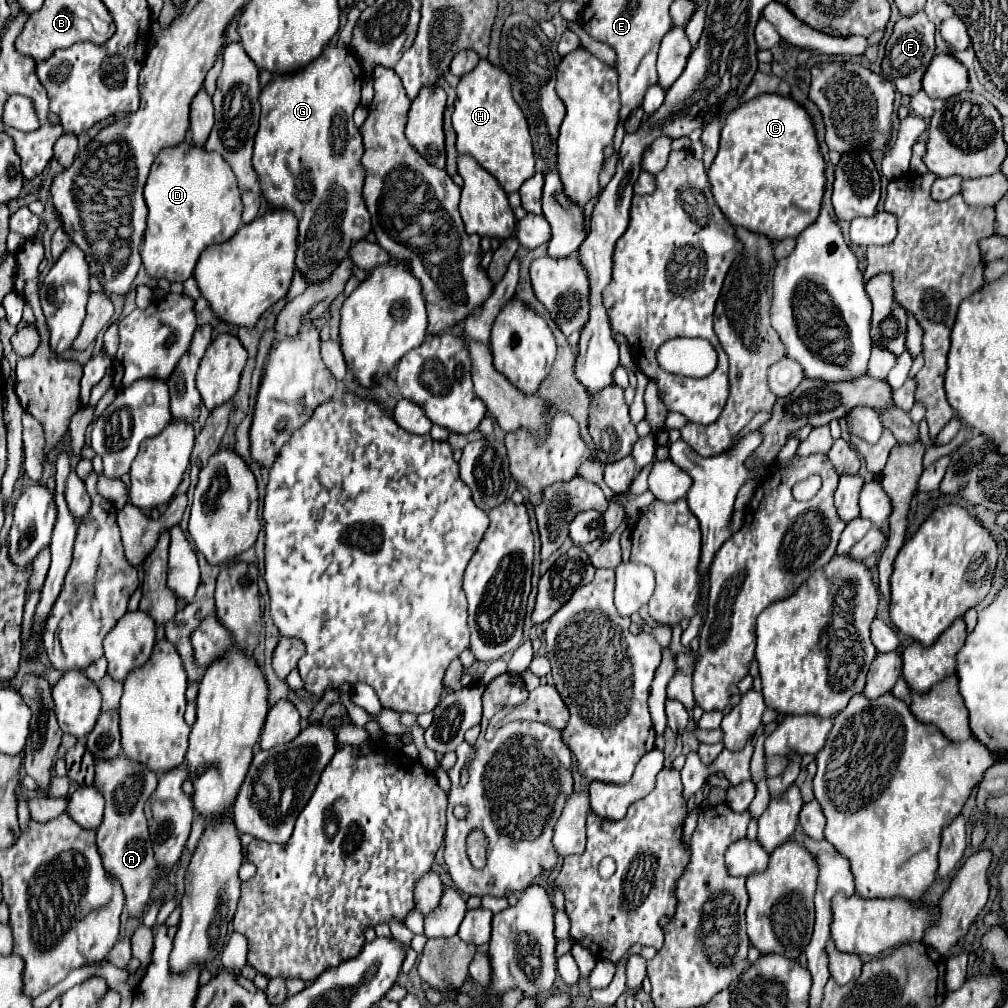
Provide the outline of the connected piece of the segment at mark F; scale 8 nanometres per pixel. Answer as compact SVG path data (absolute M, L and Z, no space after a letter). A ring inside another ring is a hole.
M924 11L912 17L900 17L894 25L894 33L886 43L886 55L882 61L882 75L892 79L902 95L914 95L922 89L922 75L934 57L934 23Z

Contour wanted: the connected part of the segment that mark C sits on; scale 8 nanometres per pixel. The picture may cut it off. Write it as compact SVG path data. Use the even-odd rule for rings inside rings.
M760 95L742 103L726 117L720 149L708 169L708 179L718 207L734 227L762 233L772 241L798 237L808 225L816 221L826 183L824 159L808 113L792 97L782 95Z

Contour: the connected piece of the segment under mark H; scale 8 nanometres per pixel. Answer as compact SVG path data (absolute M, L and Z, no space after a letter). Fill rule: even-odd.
M480 59L472 73L460 77L458 97L454 103L452 125L458 135L456 147L460 153L472 155L488 173L492 173L506 193L514 193L530 179L534 171L534 149L530 143L528 123L520 107L512 99L512 85L504 69Z

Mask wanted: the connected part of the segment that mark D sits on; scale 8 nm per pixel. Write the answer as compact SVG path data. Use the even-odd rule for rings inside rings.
M190 143L162 149L158 153L144 189L144 197L148 203L148 227L140 255L146 273L154 279L168 279L170 283L186 281L206 247L226 243L242 226L241 191L236 185L236 175L232 173L232 169L228 169L224 159L218 157L218 153L208 153L206 149Z

